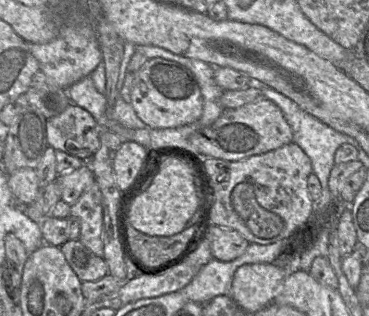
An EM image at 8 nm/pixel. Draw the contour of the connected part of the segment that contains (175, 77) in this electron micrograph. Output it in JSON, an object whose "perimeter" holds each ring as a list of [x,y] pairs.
{"perimeter":[[[151,58],[137,73],[131,105],[148,128],[176,128],[197,121],[203,111],[203,97],[193,73],[185,66],[164,58]]]}

